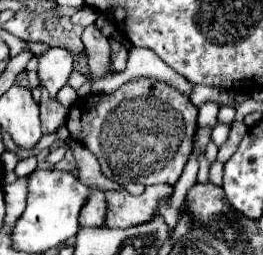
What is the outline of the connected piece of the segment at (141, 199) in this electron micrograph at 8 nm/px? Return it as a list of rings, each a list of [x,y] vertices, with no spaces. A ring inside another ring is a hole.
[[[171,184],[145,188],[141,196],[131,196],[127,190],[111,190],[107,194],[107,226],[131,228],[151,222],[159,210],[159,202],[173,194]]]

